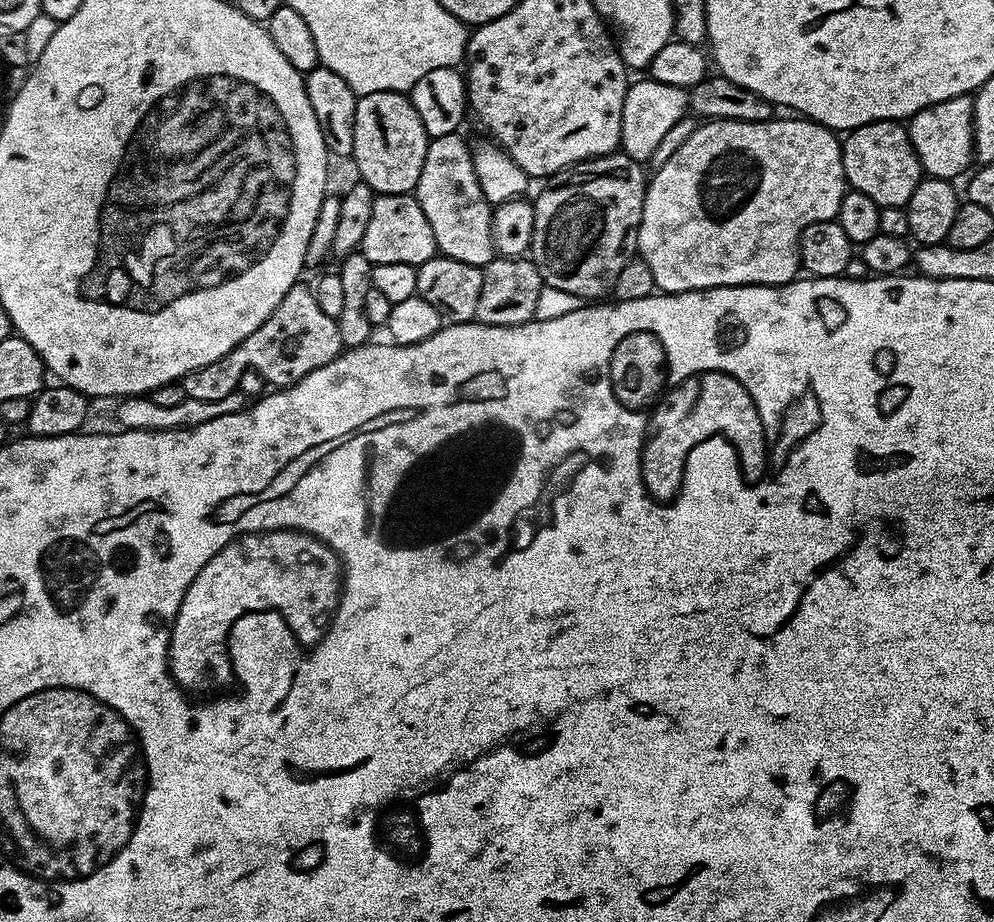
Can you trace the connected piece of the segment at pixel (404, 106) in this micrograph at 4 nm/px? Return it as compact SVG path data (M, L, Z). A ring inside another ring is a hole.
M375 92L357 99L354 110L354 150L351 159L356 160L356 168L360 171L359 179L370 185L373 192L381 196L415 193L422 166L426 162L429 139L422 126L422 118L418 118L418 110L414 110L411 99L405 93Z

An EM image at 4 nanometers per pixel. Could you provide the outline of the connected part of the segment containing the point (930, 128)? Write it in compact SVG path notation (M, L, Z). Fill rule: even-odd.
M971 95L950 98L946 102L938 102L926 110L914 114L907 121L908 137L914 146L916 156L920 159L921 169L929 177L955 181L956 176L962 175L961 177L963 177L969 171L968 163L973 163L974 160L973 101Z

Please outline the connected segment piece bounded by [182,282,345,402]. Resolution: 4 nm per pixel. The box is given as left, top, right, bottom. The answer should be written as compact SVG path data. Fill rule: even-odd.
M297 282L293 288L286 290L286 298L278 302L274 314L270 314L270 318L266 318L266 322L262 322L262 326L258 326L258 330L254 330L250 338L242 338L242 342L238 342L238 346L234 346L230 354L218 358L218 362L210 362L210 366L202 366L186 374L182 381L184 394L187 398L198 398L201 402L218 402L218 398L226 398L226 394L237 391L239 379L246 370L257 371L273 389L289 388L291 384L297 384L299 380L306 378L310 370L318 370L318 366L326 366L334 358L338 358L343 351L345 347L336 320L320 309L315 291L309 285L307 288L304 282Z

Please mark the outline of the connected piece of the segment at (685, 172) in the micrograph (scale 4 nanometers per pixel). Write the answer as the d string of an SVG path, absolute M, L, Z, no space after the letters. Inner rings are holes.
M773 118L766 122L738 122L737 120L710 120L701 123L694 130L694 134L690 134L690 138L686 138L686 142L682 142L682 146L678 146L675 154L661 166L651 173L650 179L647 181L644 190L644 209L642 210L642 218L640 219L640 233L636 235L638 245L639 259L646 262L646 266L650 266L651 272L654 274L654 282L657 289L661 293L671 294L674 292L702 292L706 288L729 288L730 286L738 286L739 284L788 284L790 281L797 279L798 273L801 271L800 262L800 235L802 230L806 230L806 226L810 226L814 222L822 222L823 220L834 220L838 214L838 206L842 202L846 191L846 181L844 179L844 163L842 162L842 144L838 139L837 133L830 128L823 128L821 124L815 124L813 120L807 118L792 118L796 120L779 120Z

